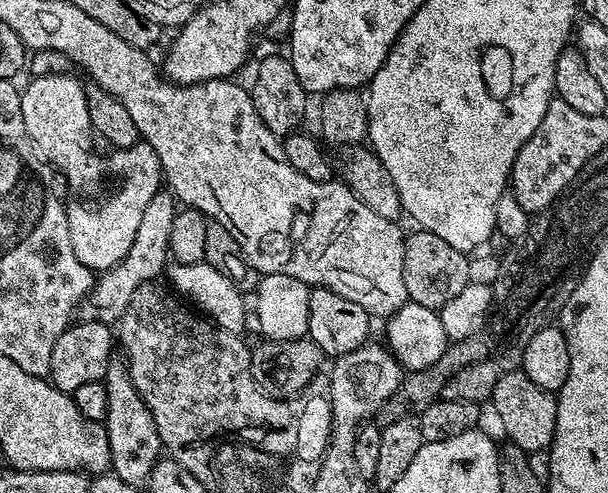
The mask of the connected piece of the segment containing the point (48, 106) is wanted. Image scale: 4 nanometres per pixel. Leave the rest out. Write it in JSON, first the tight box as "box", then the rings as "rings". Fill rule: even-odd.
{"box":[20,73,162,273],"rings":[[[65,73],[63,75],[42,75],[35,76],[30,79],[30,83],[27,85],[26,89],[23,88],[20,94],[20,104],[22,105],[22,115],[23,124],[26,125],[26,131],[31,137],[33,144],[40,145],[41,152],[45,159],[47,159],[50,164],[56,170],[64,176],[65,182],[68,184],[69,195],[66,199],[66,206],[68,208],[68,224],[70,225],[70,245],[74,245],[74,254],[78,256],[78,261],[82,261],[82,265],[86,265],[94,273],[103,273],[110,270],[114,266],[124,261],[127,254],[130,253],[130,247],[134,242],[135,233],[138,230],[138,225],[141,224],[141,218],[146,210],[146,205],[150,205],[151,199],[158,193],[162,191],[162,172],[160,169],[160,162],[158,161],[158,153],[154,153],[154,149],[150,144],[146,142],[138,142],[133,145],[133,147],[117,148],[110,155],[100,155],[94,151],[94,145],[92,139],[94,140],[94,132],[89,121],[89,109],[88,102],[86,101],[85,91],[83,82],[74,78],[74,75]],[[92,179],[96,181],[98,179],[98,187],[100,187],[100,199],[77,199],[74,194],[80,191],[80,181],[86,183],[92,183]]]}

